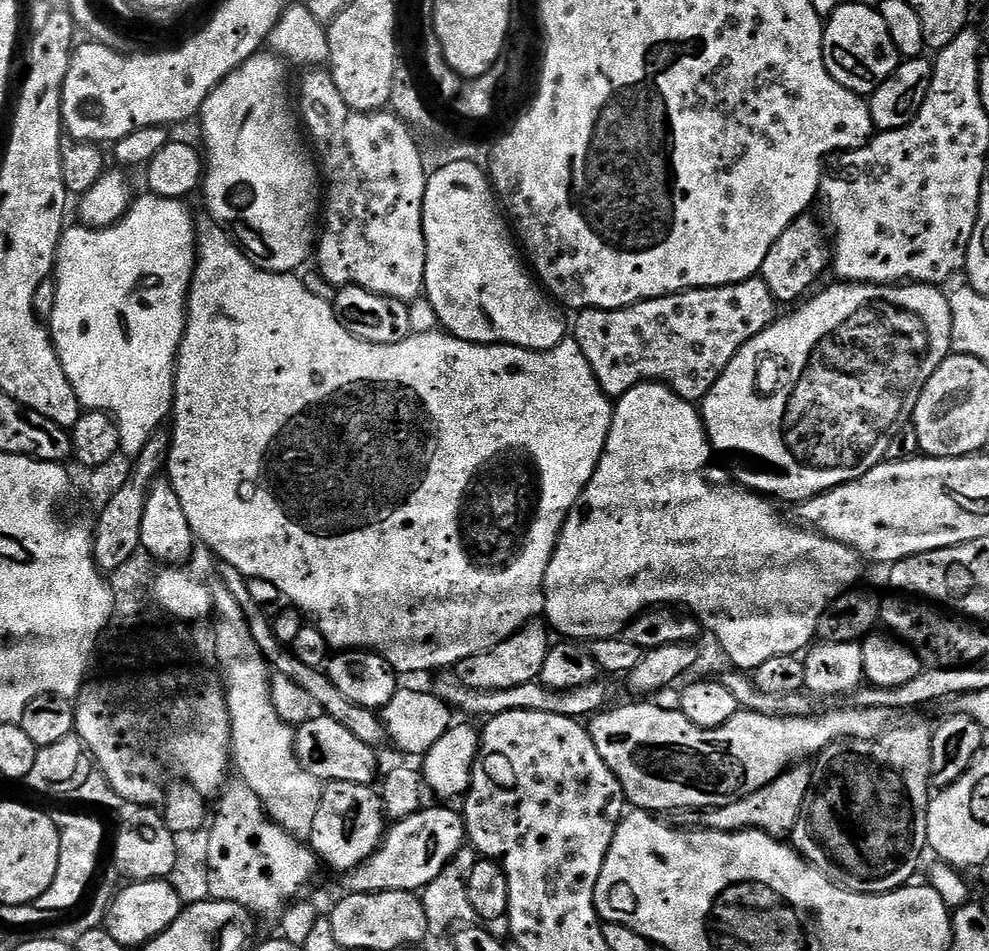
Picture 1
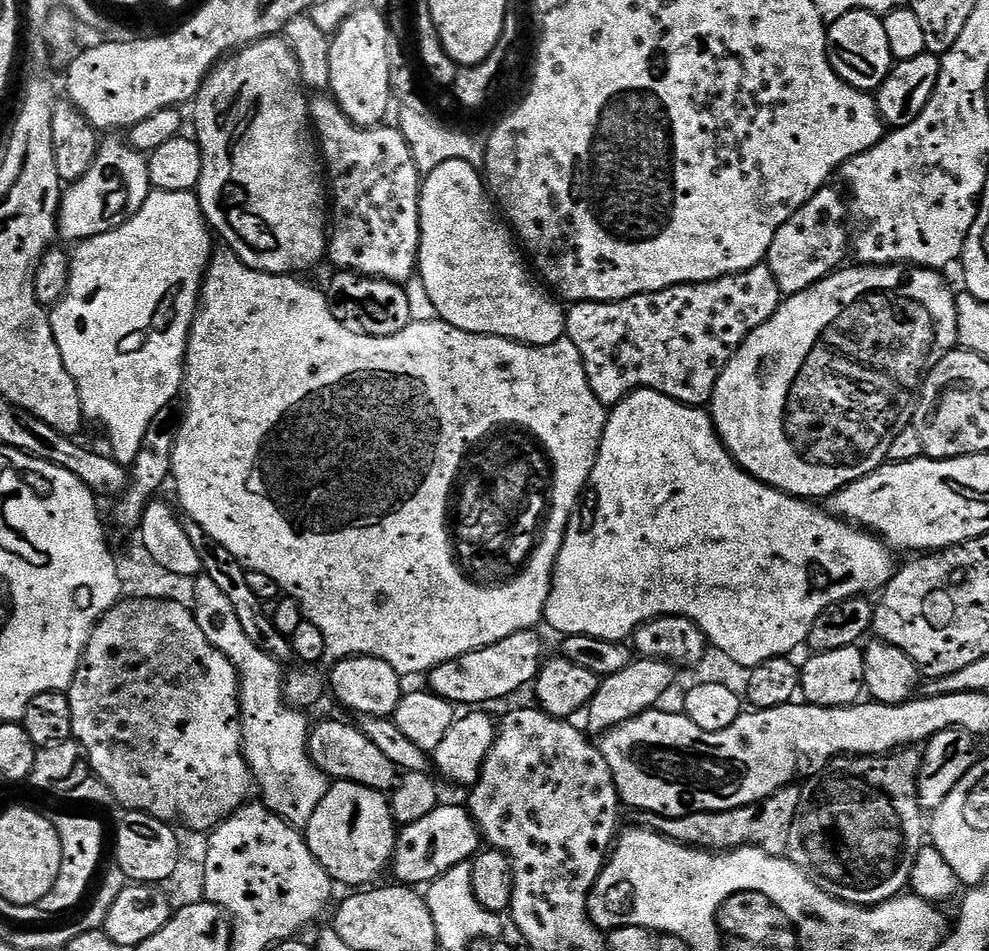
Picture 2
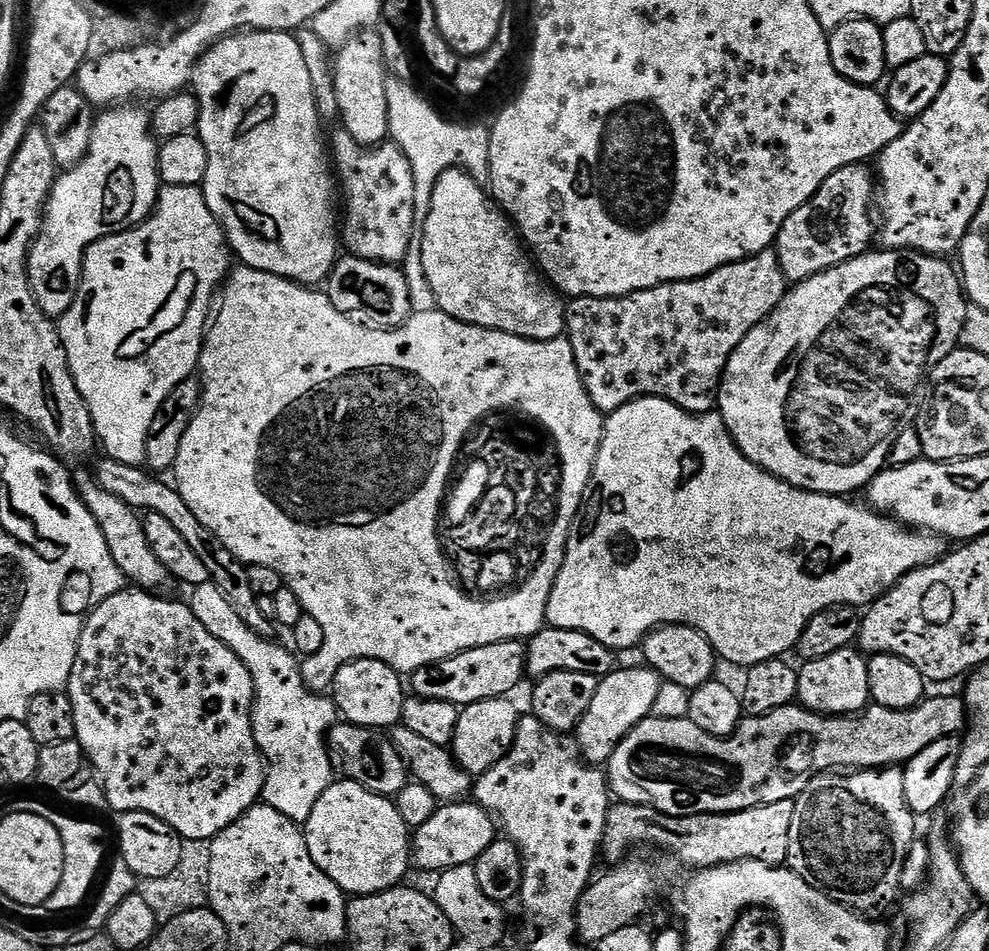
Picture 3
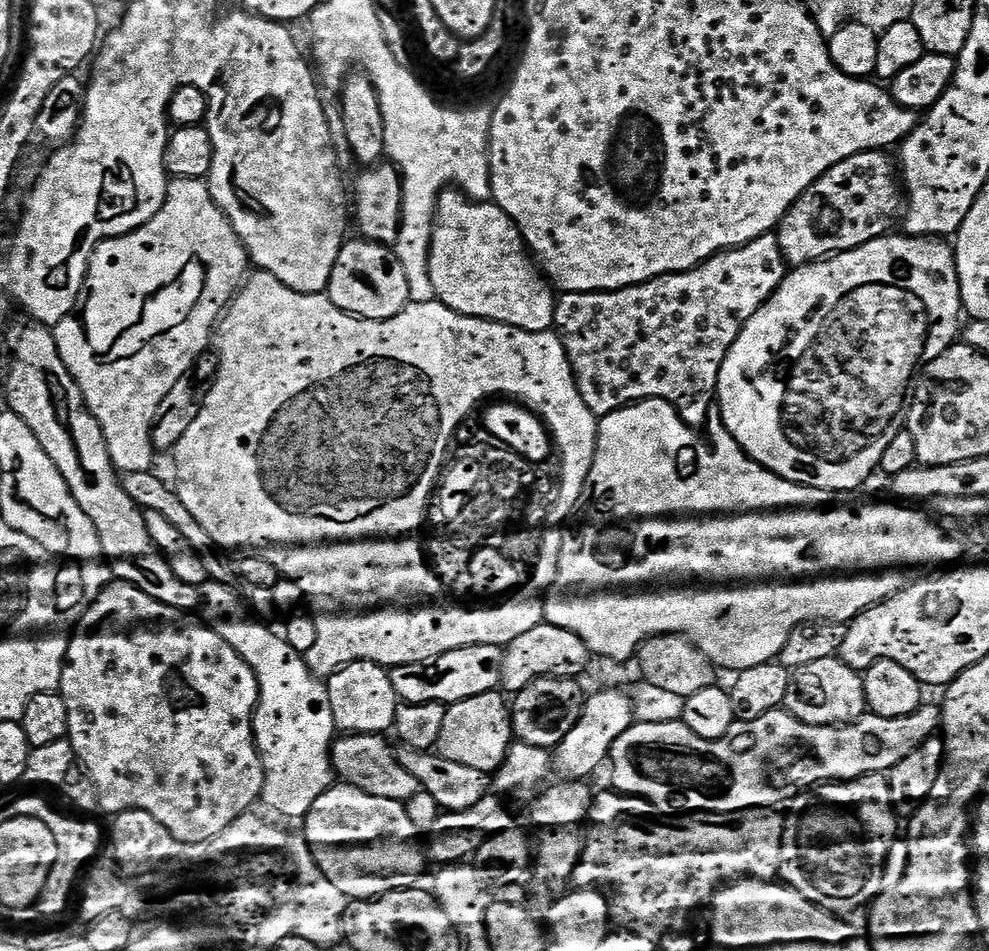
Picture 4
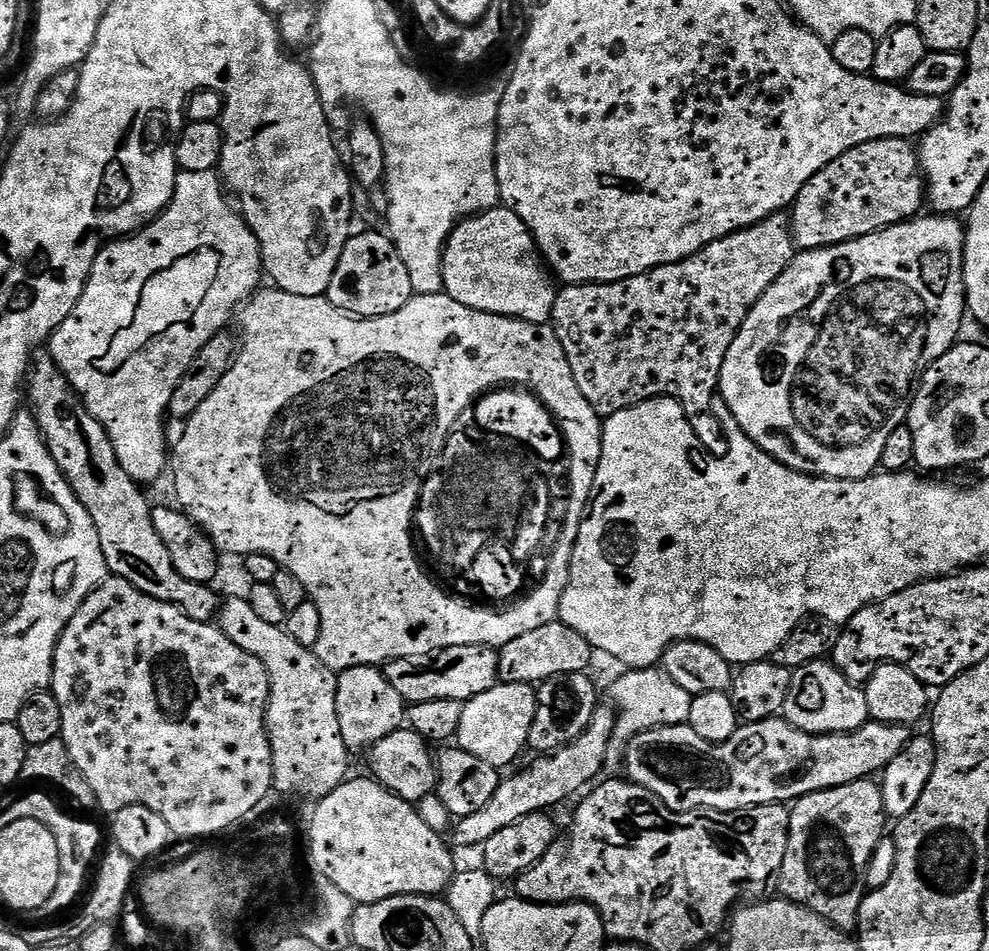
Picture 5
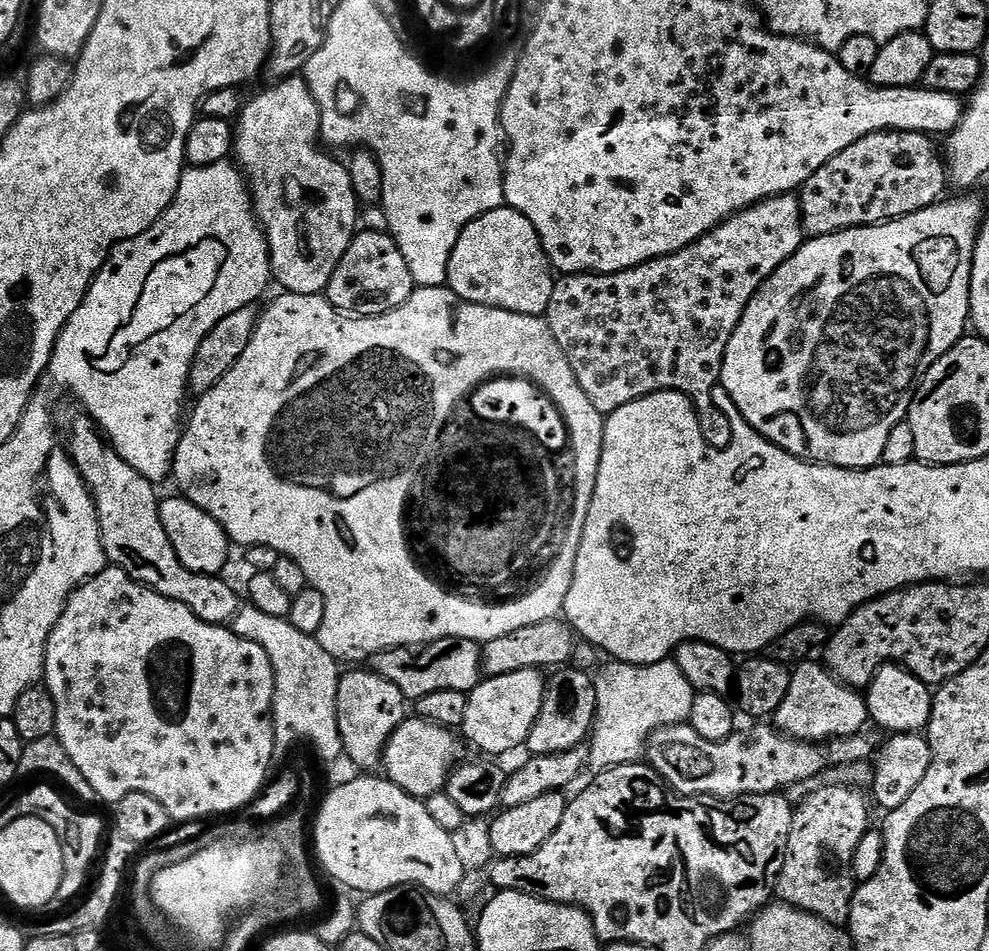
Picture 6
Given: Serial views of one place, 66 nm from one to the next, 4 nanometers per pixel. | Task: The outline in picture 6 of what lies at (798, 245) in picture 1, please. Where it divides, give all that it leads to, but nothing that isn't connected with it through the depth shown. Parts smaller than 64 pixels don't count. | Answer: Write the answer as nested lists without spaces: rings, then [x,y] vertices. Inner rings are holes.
[[[875,132],[864,138],[858,138],[858,142],[854,142],[852,146],[846,146],[846,150],[842,150],[842,154],[830,158],[830,162],[826,162],[826,166],[822,166],[822,170],[814,173],[811,178],[804,183],[804,187],[799,189],[798,199],[805,233],[807,233],[809,237],[825,236],[826,234],[834,234],[835,232],[850,230],[851,228],[865,228],[871,224],[885,224],[887,220],[897,220],[903,216],[909,216],[918,210],[928,208],[931,204],[937,203],[937,201],[945,195],[944,187],[947,189],[950,181],[948,179],[946,161],[941,149],[939,147],[936,149],[936,144],[937,141],[933,139],[933,137],[925,136],[923,132]]]

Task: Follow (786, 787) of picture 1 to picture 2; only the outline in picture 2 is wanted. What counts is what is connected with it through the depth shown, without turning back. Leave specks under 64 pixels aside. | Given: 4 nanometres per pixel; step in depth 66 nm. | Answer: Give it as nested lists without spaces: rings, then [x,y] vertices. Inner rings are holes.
[[[789,786],[778,790],[770,798],[745,808],[735,808],[729,812],[693,812],[691,816],[679,818],[649,815],[646,824],[669,840],[705,850],[731,850],[751,846],[769,852],[772,856],[784,856],[790,842],[790,826],[794,826],[799,805],[800,788]]]

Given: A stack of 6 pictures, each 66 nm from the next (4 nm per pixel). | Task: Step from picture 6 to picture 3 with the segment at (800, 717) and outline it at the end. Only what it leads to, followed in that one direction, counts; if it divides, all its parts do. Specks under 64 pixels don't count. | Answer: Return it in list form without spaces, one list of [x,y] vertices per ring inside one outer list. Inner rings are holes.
[[[855,647],[843,648],[834,654],[826,654],[826,658],[801,663],[796,700],[799,707],[818,712],[821,716],[850,716],[865,711],[870,704],[870,678],[865,653]]]

